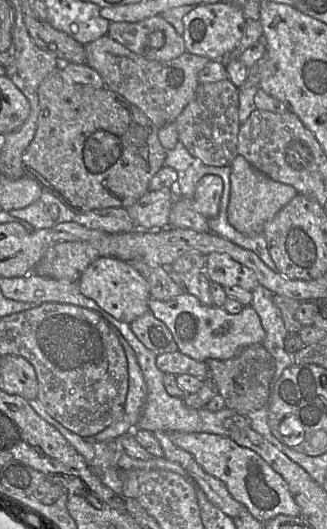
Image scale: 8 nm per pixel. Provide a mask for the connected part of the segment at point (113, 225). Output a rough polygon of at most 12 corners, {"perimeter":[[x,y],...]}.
{"perimeter":[[125,208],[76,213],[74,222],[105,233],[135,229]]}

